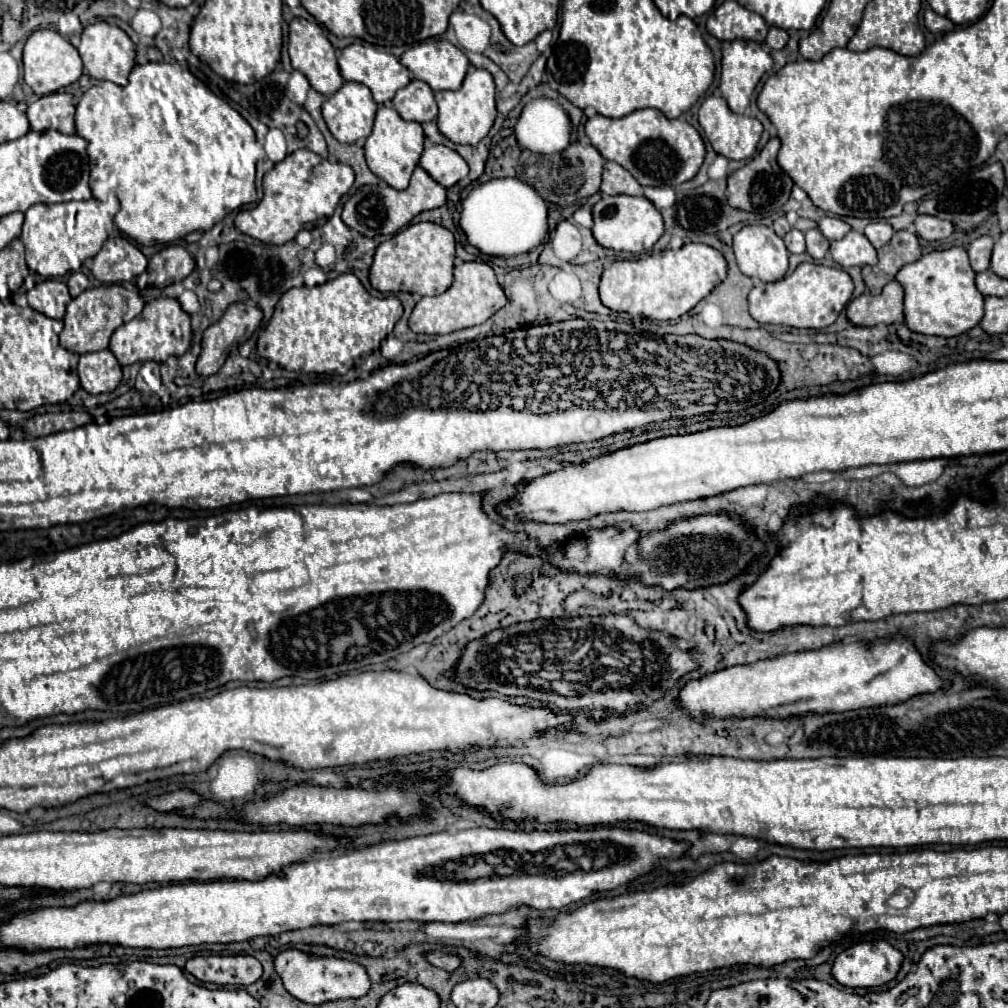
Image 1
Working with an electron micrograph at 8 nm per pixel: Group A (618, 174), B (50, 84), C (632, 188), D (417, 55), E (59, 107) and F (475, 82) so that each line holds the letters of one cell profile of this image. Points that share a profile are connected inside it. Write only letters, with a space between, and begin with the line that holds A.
A C
B
D
E
F

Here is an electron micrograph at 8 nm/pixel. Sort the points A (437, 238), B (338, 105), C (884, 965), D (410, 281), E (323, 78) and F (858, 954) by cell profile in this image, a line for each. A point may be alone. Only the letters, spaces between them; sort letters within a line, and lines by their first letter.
A D
B
C F
E

